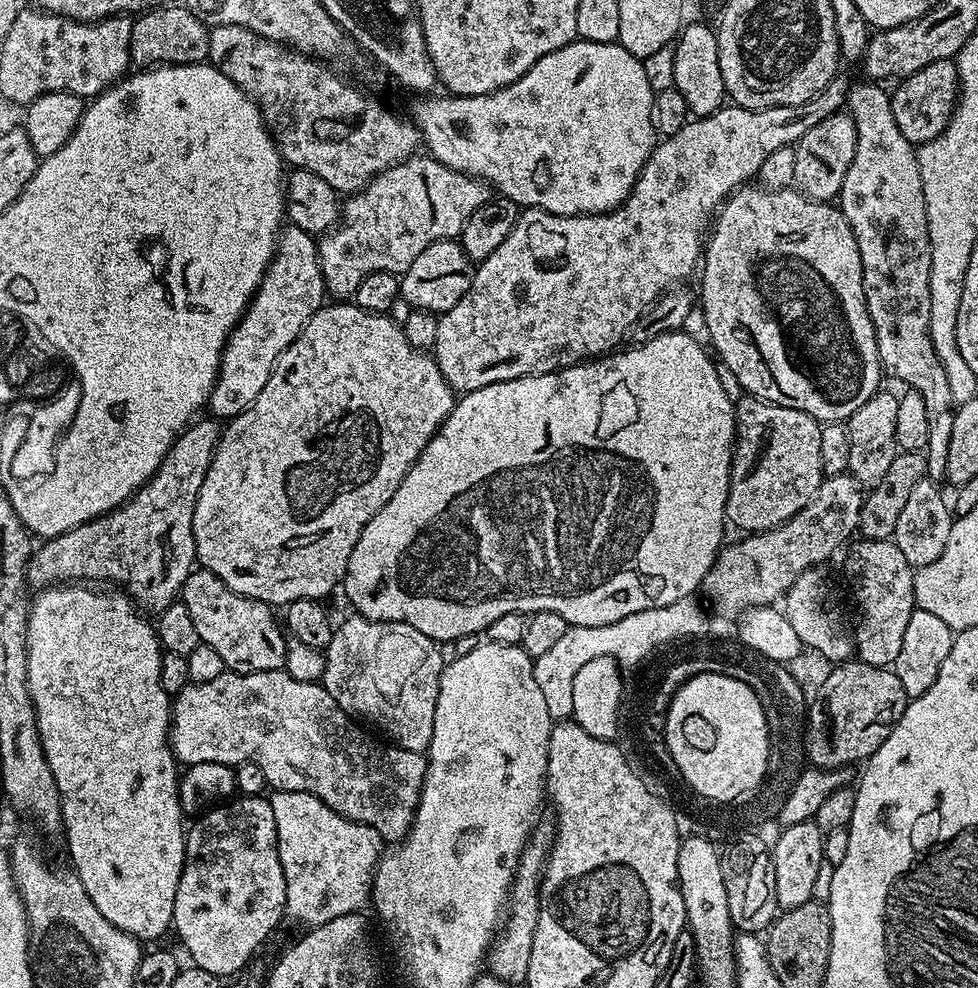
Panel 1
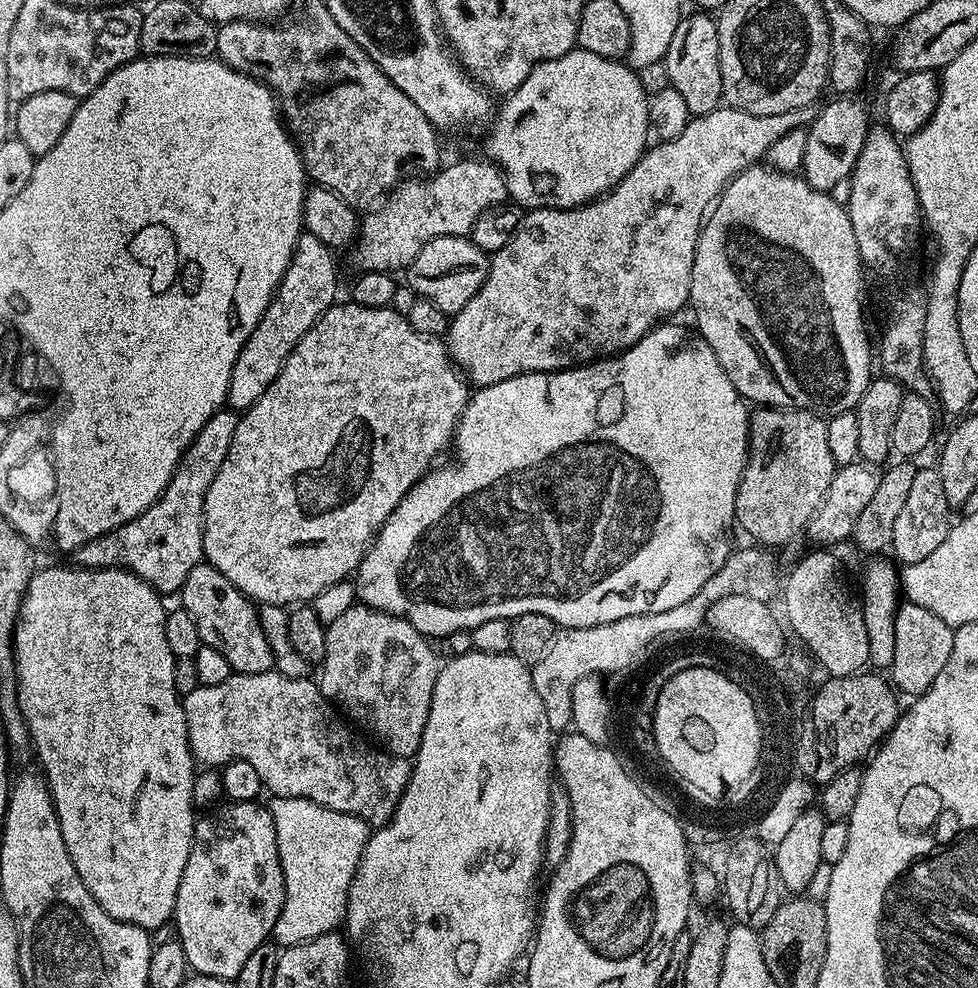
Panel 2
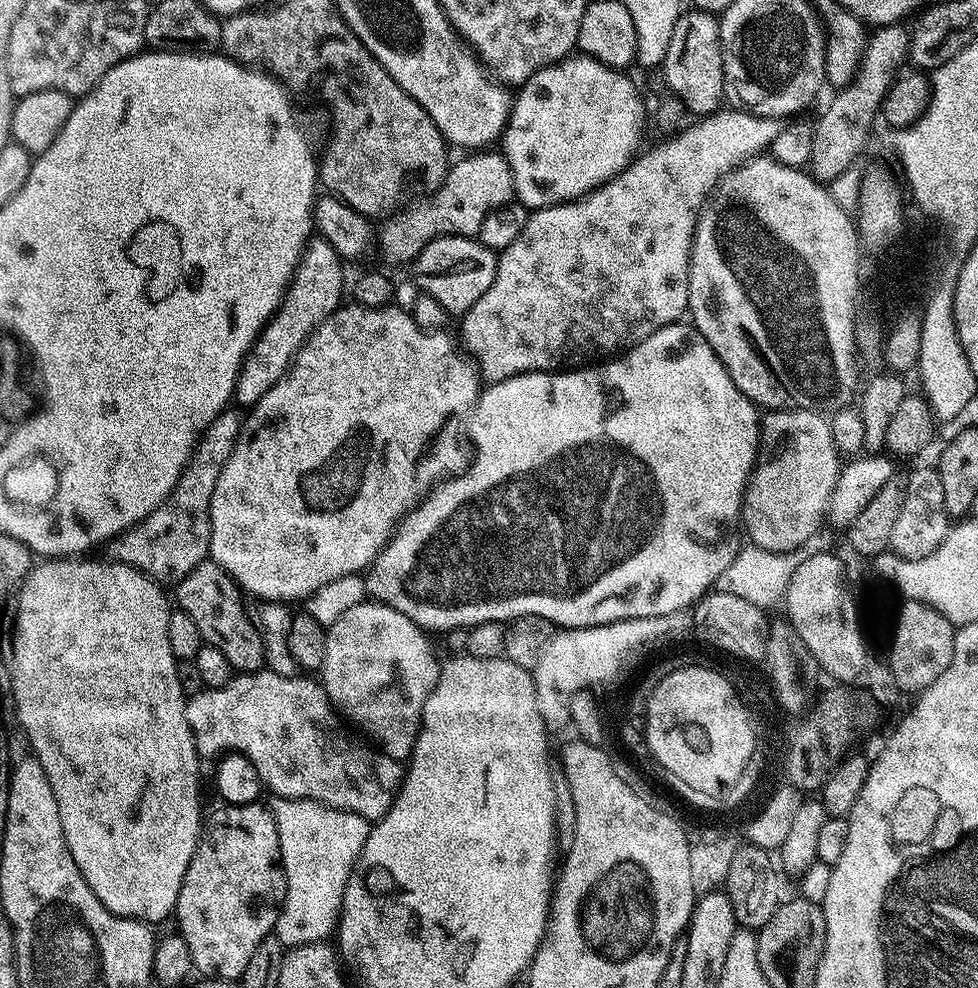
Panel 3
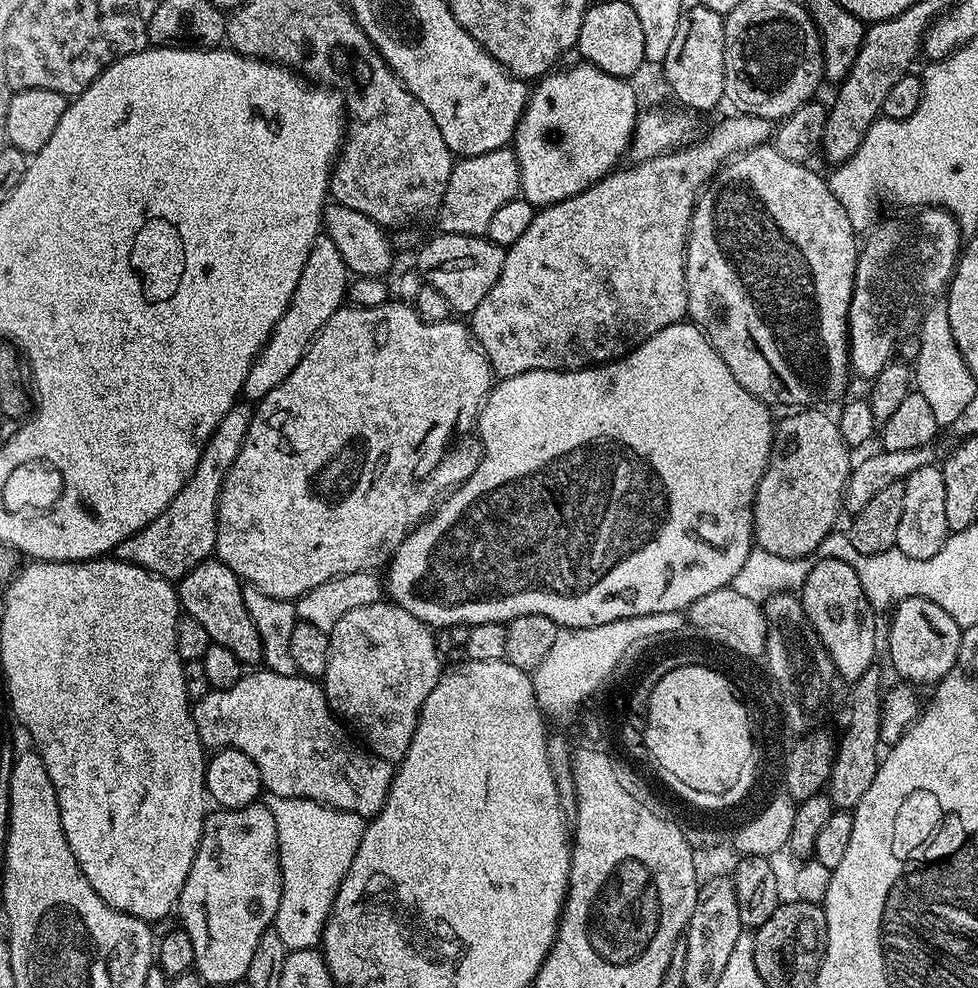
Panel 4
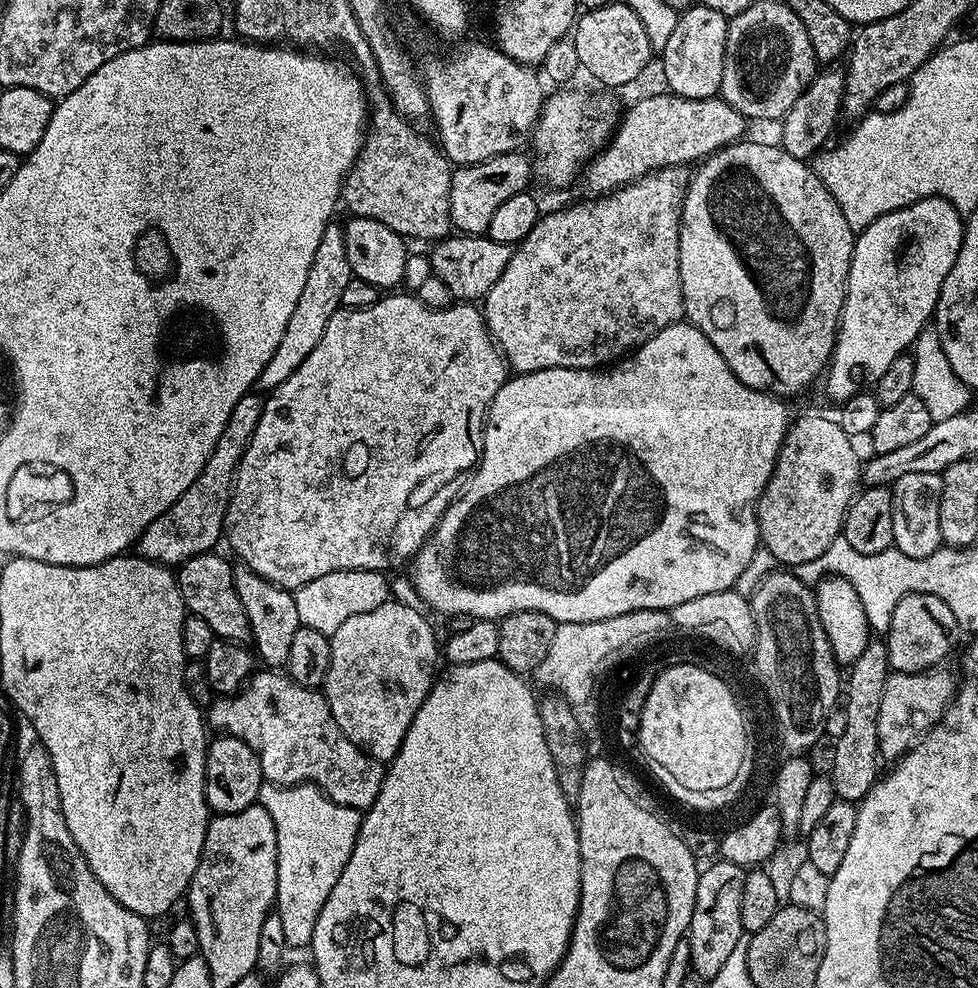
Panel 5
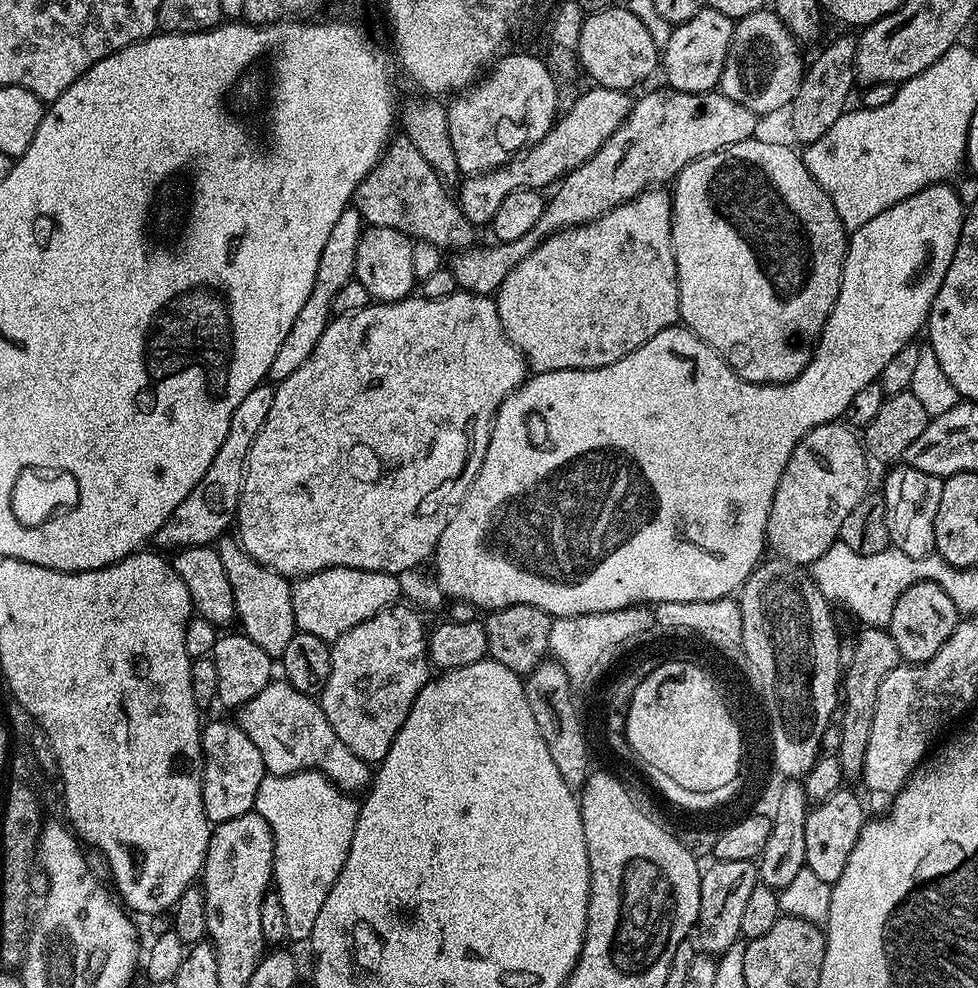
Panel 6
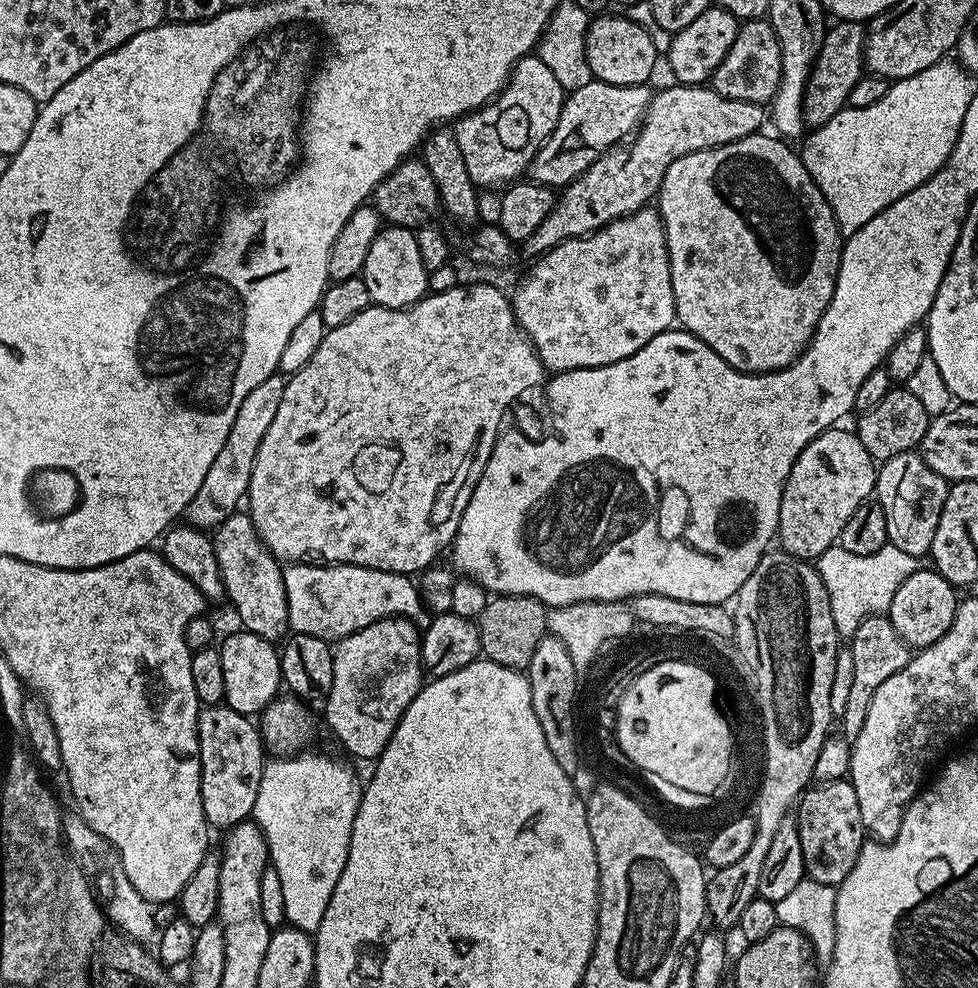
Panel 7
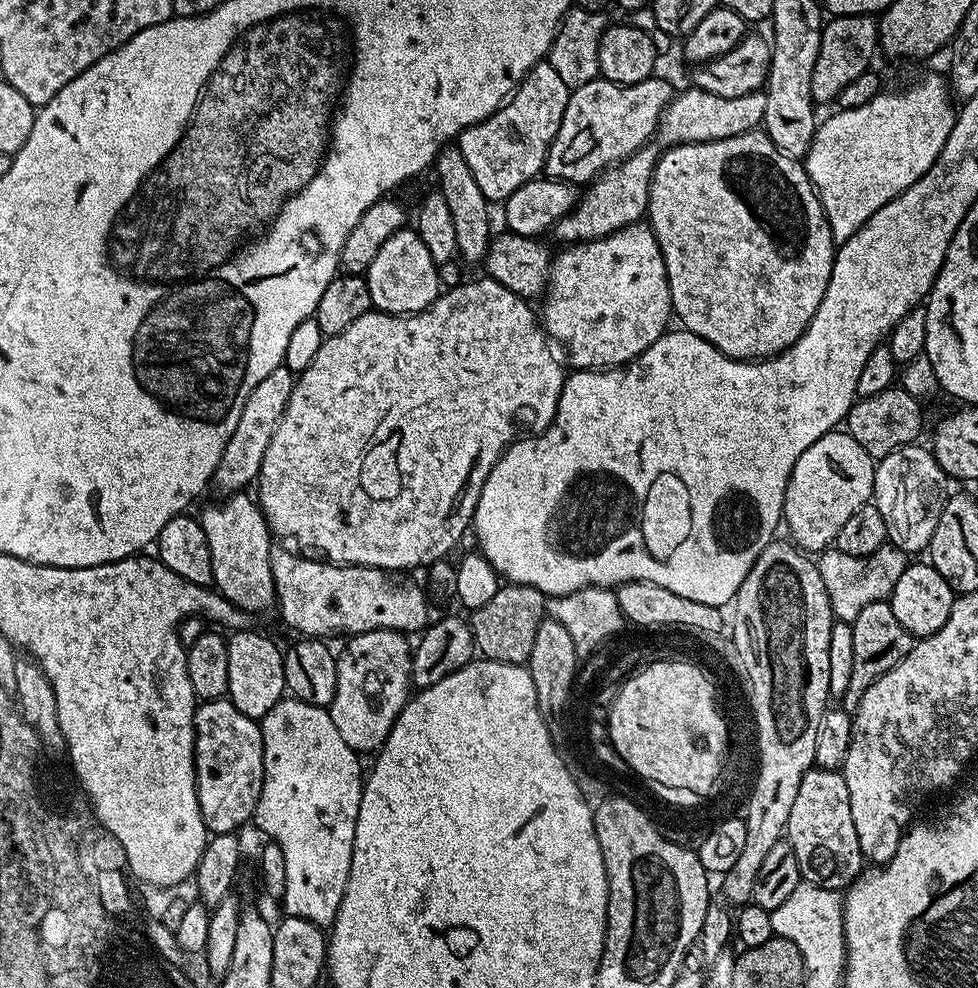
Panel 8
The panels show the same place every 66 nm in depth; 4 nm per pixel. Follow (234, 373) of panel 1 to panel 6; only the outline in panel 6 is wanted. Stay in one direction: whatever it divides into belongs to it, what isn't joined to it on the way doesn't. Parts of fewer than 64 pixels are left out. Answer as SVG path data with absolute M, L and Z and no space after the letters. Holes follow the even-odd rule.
M355 206L342 210L338 222L334 222L334 230L330 230L330 238L326 238L326 246L322 246L322 258L318 258L318 274L314 282L314 290L310 290L310 298L306 298L306 306L298 310L298 318L294 318L294 326L290 326L290 334L286 334L286 342L282 342L282 350L278 350L274 362L270 362L267 379L279 382L290 378L310 353L318 346L318 338L322 338L322 330L326 330L332 316L332 299L346 282L353 280L356 274L356 255L358 242L366 225L361 219L360 211Z

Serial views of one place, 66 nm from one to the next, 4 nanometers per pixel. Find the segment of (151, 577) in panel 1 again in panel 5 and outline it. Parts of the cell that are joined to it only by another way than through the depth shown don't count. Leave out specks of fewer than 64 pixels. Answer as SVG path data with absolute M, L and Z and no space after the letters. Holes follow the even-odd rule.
M256 394L243 396L238 402L238 406L234 406L234 410L224 427L222 438L218 438L212 456L206 462L202 474L198 474L198 478L192 483L190 490L186 490L186 494L182 494L178 498L178 502L174 502L174 506L170 506L162 515L154 518L154 522L150 522L150 526L146 526L146 530L140 536L138 552L145 560L153 560L155 564L165 566L179 566L190 558L201 556L203 552L213 551L219 540L221 543L222 533L225 531L228 518L228 505L232 499L232 485L236 479L236 467L240 465L240 459L244 457L246 446L258 426L258 418L262 418L263 409L264 400L261 397L256 397Z

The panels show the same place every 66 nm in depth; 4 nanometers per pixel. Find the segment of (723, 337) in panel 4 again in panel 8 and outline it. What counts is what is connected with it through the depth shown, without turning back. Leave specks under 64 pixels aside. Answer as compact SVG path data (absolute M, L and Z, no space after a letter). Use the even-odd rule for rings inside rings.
M763 130L738 134L734 138L722 138L697 144L675 144L672 148L661 151L656 169L650 182L648 195L647 223L652 233L658 238L658 246L666 262L666 274L670 286L672 311L675 319L681 320L683 327L689 332L698 334L698 338L708 340L722 354L735 360L766 360L777 356L793 344L806 330L810 318L814 318L814 310L818 310L818 302L826 294L826 286L830 282L830 270L836 260L838 242L830 234L830 222L824 213L822 202L816 193L816 187L810 182L803 163L778 150L774 142Z

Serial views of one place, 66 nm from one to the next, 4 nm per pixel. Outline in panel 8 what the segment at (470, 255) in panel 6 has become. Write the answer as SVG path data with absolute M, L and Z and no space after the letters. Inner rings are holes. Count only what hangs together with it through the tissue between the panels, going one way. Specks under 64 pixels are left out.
M688 86L685 92L677 91L656 127L654 142L645 144L591 181L579 193L576 205L552 227L550 236L560 246L571 246L606 238L626 226L641 223L648 210L650 182L656 169L656 161L663 149L672 148L675 144L710 142L757 131L764 123L765 114L766 98L763 91L742 94L738 98L722 98L695 86Z

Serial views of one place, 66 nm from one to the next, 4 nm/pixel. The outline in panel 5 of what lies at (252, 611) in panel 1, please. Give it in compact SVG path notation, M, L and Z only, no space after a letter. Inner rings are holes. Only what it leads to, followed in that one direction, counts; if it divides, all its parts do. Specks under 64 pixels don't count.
M215 551L203 552L201 556L190 558L186 563L179 565L175 573L176 585L180 587L185 609L191 615L203 618L210 625L210 630L214 630L216 637L222 640L232 640L236 644L244 644L251 641L252 631L250 622L246 618L246 610L242 610L242 598L238 598L238 590L234 586L232 577L234 568L233 565L228 565L222 557L216 555Z

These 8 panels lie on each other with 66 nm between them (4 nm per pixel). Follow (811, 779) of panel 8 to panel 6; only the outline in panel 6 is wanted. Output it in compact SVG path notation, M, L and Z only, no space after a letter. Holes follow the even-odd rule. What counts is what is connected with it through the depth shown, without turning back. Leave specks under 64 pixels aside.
M842 786L830 798L813 803L808 810L806 818L806 850L804 863L807 868L814 870L814 875L822 878L822 882L836 884L838 878L842 878L842 870L846 870L846 862L850 862L850 850L854 850L854 842L858 842L858 834L863 830L866 823L864 816L864 804L848 789Z

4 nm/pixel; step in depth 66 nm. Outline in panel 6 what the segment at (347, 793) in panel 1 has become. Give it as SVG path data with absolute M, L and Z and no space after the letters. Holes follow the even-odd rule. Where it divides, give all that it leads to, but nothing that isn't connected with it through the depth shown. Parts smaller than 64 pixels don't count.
M273 679L271 684L254 694L248 704L238 709L238 716L240 728L246 730L250 742L254 742L258 754L262 754L265 773L289 776L315 770L349 794L363 793L371 785L373 769L334 734L334 726L330 726L319 703L294 690L287 680Z

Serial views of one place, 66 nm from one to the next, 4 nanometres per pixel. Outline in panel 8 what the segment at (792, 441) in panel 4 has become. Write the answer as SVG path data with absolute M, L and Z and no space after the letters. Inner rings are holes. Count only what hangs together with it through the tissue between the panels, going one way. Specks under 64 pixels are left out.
M833 430L827 432L810 450L794 462L794 470L790 474L790 482L786 486L786 498L784 499L783 523L788 524L787 535L797 548L808 554L819 554L835 541L838 530L846 526L846 518L854 514L863 504L872 500L872 487L874 486L874 474L876 473L877 461L854 438L847 430Z

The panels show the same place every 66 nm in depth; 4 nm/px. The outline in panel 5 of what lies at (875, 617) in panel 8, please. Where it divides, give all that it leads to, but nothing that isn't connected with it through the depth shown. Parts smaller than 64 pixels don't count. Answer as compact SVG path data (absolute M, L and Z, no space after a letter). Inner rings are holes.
M873 639L846 672L846 687L842 692L844 725L832 752L830 775L837 797L849 802L859 802L875 786L878 779L878 710L882 706L884 679L890 674L888 645L883 639Z

